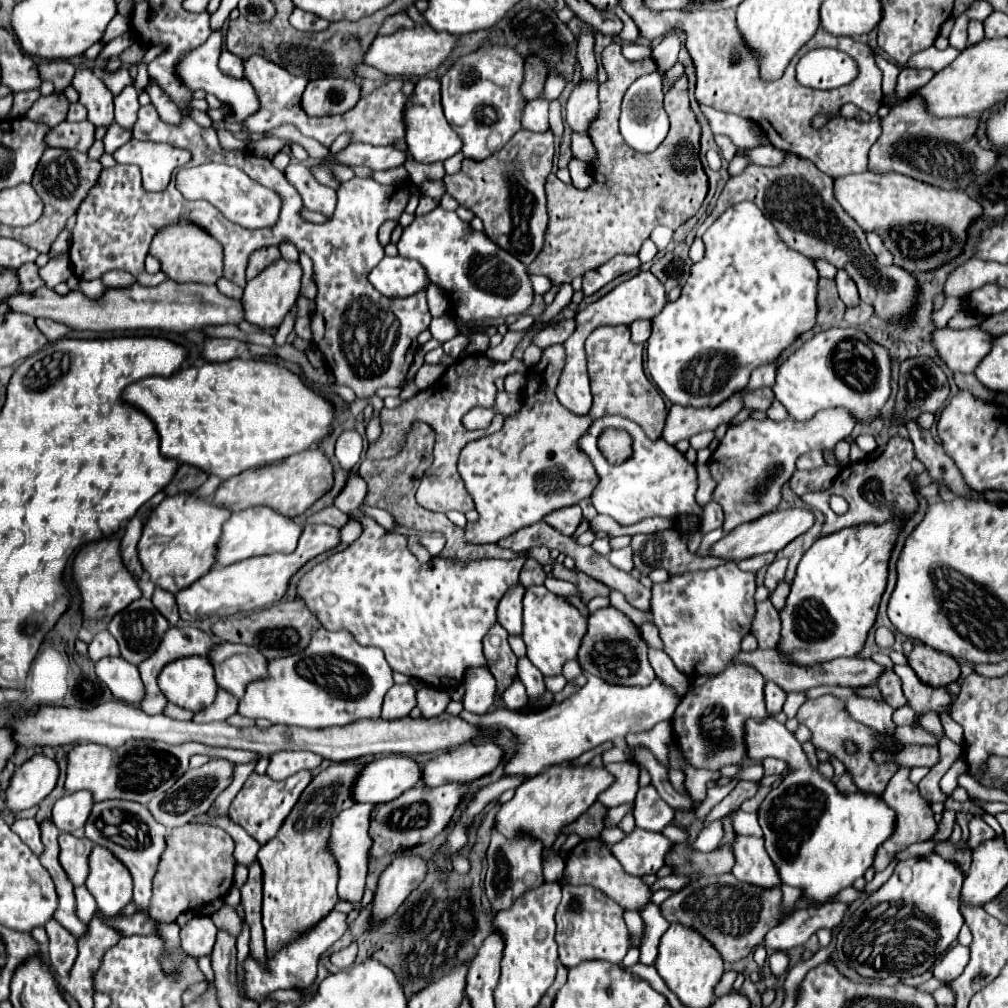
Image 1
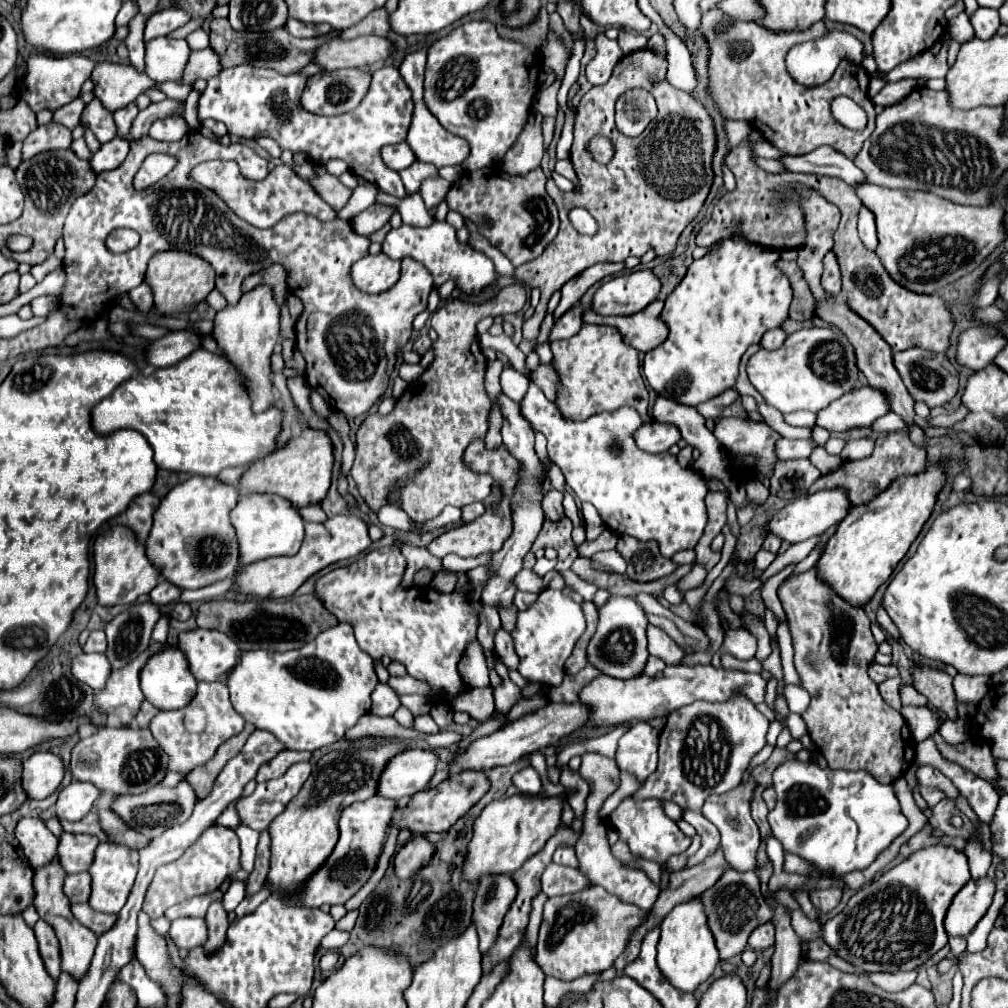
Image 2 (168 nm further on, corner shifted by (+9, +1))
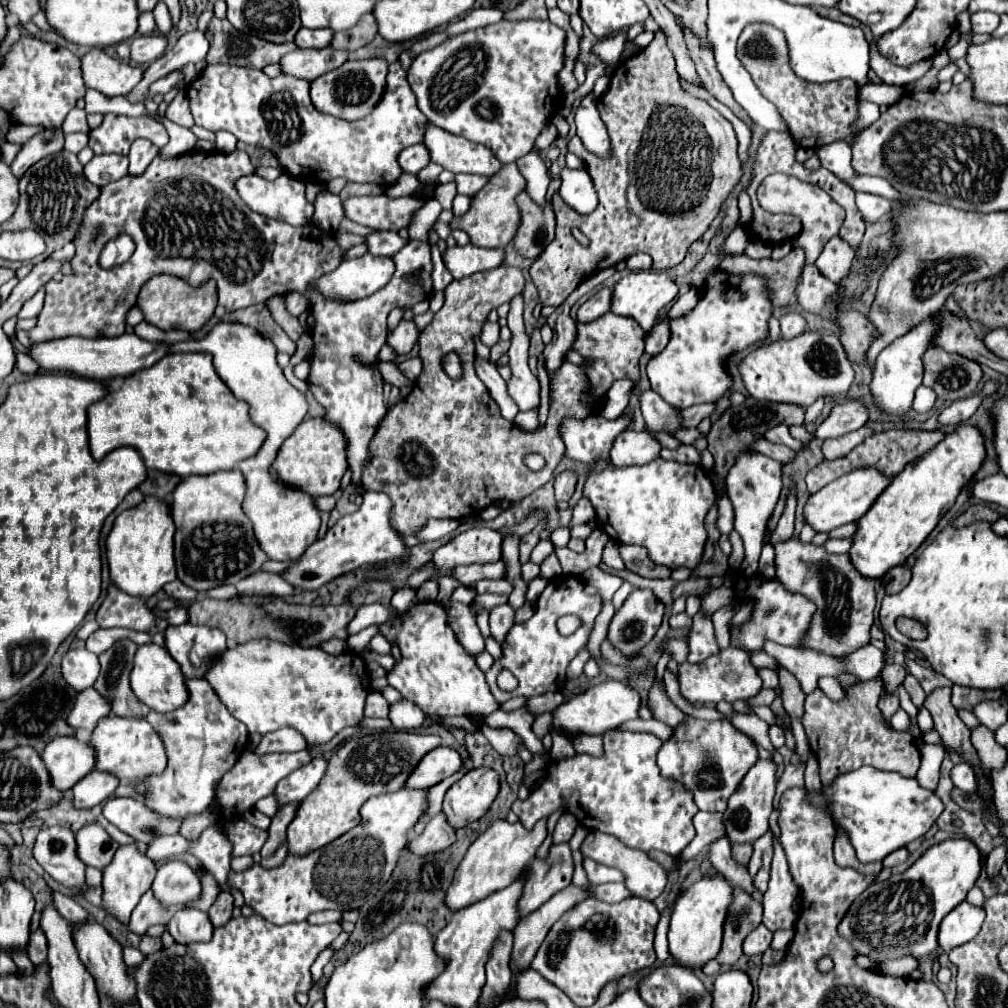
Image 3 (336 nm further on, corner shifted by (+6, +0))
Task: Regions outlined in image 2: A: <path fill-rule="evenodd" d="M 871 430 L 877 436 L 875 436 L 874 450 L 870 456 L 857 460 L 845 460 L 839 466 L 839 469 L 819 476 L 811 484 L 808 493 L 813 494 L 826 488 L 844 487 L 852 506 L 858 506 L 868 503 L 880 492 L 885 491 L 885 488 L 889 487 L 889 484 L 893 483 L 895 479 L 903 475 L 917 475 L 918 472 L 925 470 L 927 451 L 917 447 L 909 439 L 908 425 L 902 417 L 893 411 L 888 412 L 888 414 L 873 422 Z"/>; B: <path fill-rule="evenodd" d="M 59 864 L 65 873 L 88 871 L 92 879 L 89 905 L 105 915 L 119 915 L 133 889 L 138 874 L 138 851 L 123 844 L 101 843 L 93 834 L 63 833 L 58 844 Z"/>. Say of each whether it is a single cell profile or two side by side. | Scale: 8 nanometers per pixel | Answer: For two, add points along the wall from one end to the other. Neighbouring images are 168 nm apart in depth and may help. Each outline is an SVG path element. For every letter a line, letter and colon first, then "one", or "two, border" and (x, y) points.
A: two, border (906, 431), (904, 429), (877, 434)
B: two, border (100, 842), (93, 852), (93, 860), (88, 870)

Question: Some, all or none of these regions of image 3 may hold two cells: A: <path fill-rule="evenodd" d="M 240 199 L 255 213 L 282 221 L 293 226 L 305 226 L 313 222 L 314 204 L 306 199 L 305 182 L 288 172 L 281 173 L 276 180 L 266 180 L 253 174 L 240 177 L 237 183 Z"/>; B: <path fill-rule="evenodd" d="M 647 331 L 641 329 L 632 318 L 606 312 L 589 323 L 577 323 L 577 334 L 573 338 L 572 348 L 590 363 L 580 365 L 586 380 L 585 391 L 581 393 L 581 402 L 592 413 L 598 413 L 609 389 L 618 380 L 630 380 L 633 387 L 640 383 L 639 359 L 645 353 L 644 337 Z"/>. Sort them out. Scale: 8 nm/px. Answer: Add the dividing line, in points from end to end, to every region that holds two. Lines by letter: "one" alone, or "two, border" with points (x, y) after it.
A: one
B: one

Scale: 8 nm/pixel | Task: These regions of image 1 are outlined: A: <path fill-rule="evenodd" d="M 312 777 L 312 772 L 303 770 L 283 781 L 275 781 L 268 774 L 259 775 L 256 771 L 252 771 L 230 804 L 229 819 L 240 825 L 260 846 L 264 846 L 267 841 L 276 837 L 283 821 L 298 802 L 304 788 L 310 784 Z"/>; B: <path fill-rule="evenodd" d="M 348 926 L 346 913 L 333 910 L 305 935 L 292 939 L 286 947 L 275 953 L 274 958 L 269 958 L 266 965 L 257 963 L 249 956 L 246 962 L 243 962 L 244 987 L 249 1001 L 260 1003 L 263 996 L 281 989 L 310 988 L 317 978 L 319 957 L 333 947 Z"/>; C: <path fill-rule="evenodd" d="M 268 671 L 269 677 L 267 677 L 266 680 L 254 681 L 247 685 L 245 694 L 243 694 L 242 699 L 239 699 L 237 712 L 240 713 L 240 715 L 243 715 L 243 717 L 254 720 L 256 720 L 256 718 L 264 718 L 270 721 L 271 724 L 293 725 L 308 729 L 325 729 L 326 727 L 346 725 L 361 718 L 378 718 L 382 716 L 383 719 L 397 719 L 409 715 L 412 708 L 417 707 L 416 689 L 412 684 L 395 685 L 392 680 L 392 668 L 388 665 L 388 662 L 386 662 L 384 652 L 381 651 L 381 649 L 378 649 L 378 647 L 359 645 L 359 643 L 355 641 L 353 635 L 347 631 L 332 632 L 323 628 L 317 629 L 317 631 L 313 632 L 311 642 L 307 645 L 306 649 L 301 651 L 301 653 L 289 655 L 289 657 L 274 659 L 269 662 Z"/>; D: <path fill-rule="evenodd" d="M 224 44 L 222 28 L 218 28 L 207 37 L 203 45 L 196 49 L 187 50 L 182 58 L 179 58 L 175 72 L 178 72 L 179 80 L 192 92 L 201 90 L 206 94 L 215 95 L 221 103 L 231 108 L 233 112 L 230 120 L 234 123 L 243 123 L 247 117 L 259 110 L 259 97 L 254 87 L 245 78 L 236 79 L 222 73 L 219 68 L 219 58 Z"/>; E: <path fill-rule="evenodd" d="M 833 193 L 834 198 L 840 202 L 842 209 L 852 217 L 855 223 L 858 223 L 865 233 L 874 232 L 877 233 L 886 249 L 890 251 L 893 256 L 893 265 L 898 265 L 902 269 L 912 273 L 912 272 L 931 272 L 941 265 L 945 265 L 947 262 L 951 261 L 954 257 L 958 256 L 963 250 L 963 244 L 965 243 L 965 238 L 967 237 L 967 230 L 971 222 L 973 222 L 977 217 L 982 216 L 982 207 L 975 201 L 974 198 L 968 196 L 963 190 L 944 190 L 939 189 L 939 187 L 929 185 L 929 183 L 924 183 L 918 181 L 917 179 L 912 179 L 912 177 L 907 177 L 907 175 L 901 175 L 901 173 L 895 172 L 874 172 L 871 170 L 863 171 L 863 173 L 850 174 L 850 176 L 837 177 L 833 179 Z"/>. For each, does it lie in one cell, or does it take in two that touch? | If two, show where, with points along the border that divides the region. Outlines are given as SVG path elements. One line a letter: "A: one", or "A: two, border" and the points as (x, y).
A: one
B: one
C: two, border (394, 684), (382, 696), (381, 715)
D: one
E: one

